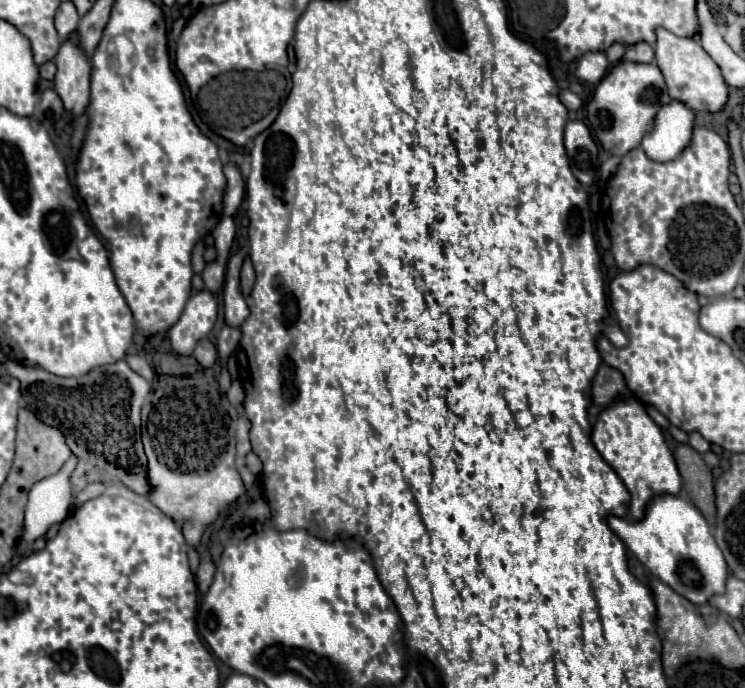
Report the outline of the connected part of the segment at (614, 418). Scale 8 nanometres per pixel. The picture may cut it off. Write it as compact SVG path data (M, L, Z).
M619 400L607 406L593 424L591 440L599 454L613 466L613 470L625 482L631 494L627 518L639 518L651 494L663 494L663 490L667 490L667 494L677 494L681 490L681 476L675 458L663 438L663 432L645 412L639 400Z

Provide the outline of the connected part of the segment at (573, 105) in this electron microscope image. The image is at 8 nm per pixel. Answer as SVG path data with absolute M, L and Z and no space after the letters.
M563 90L561 94L559 94L559 98L561 98L561 102L569 108L569 110L579 110L581 108L581 98L575 94L575 92L571 92L571 90Z

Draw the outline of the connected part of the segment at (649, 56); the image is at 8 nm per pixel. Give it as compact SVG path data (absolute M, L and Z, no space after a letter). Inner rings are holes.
M635 42L627 46L623 58L631 62L653 62L653 48L647 42Z

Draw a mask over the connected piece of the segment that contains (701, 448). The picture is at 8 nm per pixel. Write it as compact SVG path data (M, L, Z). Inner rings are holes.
M689 434L689 446L691 446L693 450L697 450L699 454L709 452L709 448L711 448L711 444L709 444L701 434Z

